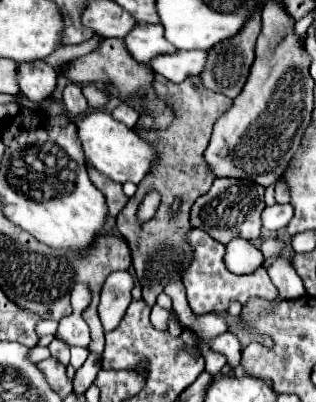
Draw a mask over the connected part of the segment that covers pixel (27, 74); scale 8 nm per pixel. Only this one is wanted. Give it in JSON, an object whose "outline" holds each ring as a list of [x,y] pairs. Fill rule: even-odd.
{"outline":[[[44,61],[18,65],[20,93],[26,95],[32,103],[42,103],[54,93],[56,77],[58,77],[58,71],[46,65]]]}

